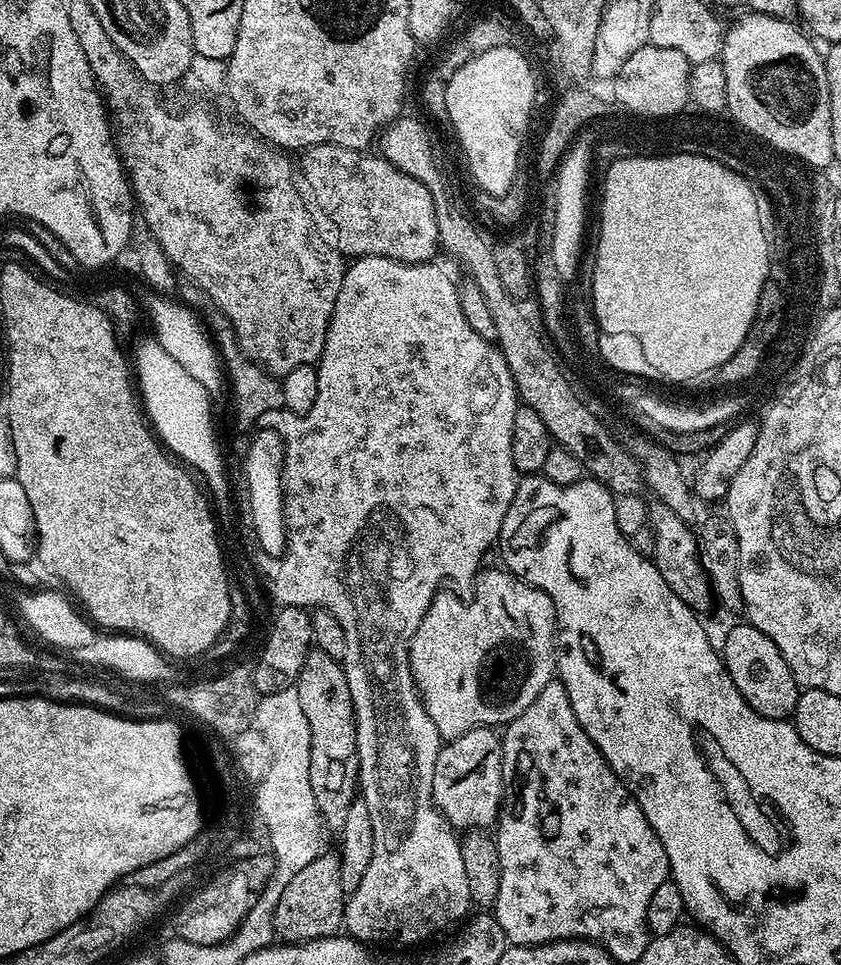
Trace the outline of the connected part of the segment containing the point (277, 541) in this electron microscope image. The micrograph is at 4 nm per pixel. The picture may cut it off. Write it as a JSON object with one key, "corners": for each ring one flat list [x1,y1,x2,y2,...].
{"corners":[[269,428,257,429,244,458,244,474,248,491,248,511,251,514,256,544,265,557,278,559,284,554,287,544,284,518,284,495,281,490,281,472,284,469,284,443,276,431]]}

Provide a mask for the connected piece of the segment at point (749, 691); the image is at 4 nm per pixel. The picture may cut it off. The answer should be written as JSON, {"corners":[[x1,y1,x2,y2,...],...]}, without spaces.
{"corners":[[747,622,734,625,724,636,722,659,734,686,738,686,738,694,746,698,757,714,771,720,788,720,795,713,802,689,790,666,786,666,782,650,778,650,778,646,774,646,774,642,770,642,762,630]]}

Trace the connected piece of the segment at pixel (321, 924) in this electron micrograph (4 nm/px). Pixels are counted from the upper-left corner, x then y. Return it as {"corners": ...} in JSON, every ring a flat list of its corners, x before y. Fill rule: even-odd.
{"corners":[[321,854,303,870,298,870,294,878,282,890,278,906,274,910,276,936,290,944,304,944,308,940,324,940,337,935,344,928,344,901,346,894,342,890,339,855]]}

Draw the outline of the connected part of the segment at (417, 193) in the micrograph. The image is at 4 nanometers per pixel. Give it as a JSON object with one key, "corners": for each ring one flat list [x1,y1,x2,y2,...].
{"corners":[[313,144,311,148,303,149,302,184,314,208,316,203,315,211,317,213,320,211,336,227,336,240,334,239,336,251,348,258,377,256,397,260,403,264,426,264,435,261,436,252,441,251,441,246,436,202,432,199,430,190,410,174,398,170,383,156,368,155,372,154,359,148,333,144]]}

